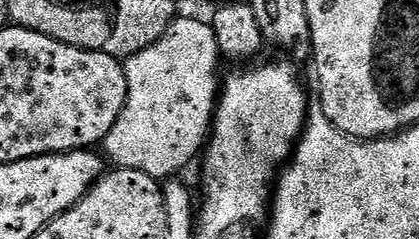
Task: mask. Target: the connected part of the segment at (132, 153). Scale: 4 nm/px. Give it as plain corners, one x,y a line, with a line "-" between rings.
176,17
168,25
167,31
158,41
152,45
148,45
146,49
140,49
129,59
125,60
126,80
128,81
128,97
124,109
120,113
120,117
116,121
116,125
112,125
112,129
108,133
108,137
104,140
104,155
107,160
110,159
115,168
127,167
128,169
136,169
140,173
148,173
153,179
159,181
169,180
177,171
182,171
190,162
199,158
200,152
205,148
208,142
208,136
212,130
214,121
214,109
218,105
218,96
220,94
220,75
218,79
218,59
220,60
220,52
218,50
218,42
216,41
216,33
213,26
209,22
206,23
202,19
182,19

